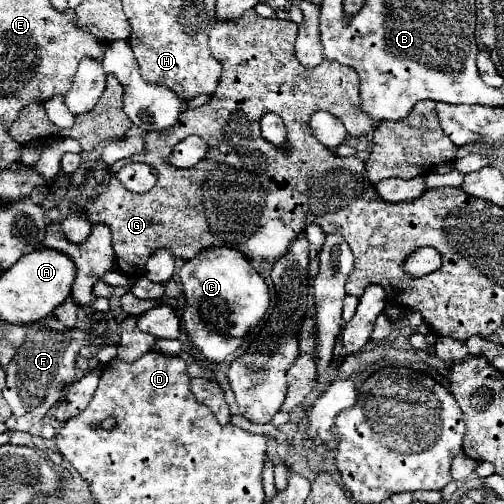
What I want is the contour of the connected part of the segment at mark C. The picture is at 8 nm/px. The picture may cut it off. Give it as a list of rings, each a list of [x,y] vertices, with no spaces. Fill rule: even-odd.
[[[208,247],[200,251],[182,265],[178,277],[186,297],[184,329],[194,347],[214,363],[230,357],[242,345],[242,337],[258,325],[270,305],[266,281],[240,251],[230,247]]]

